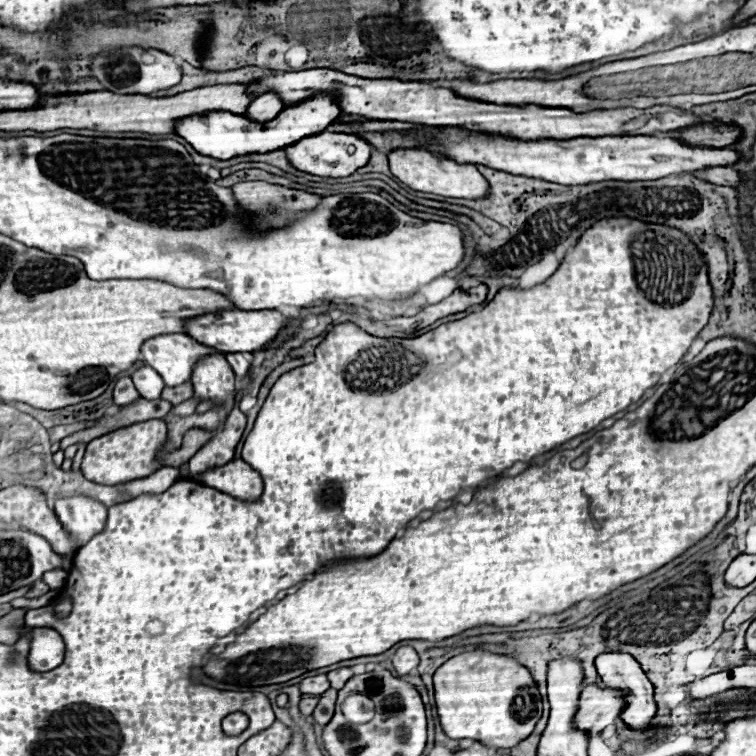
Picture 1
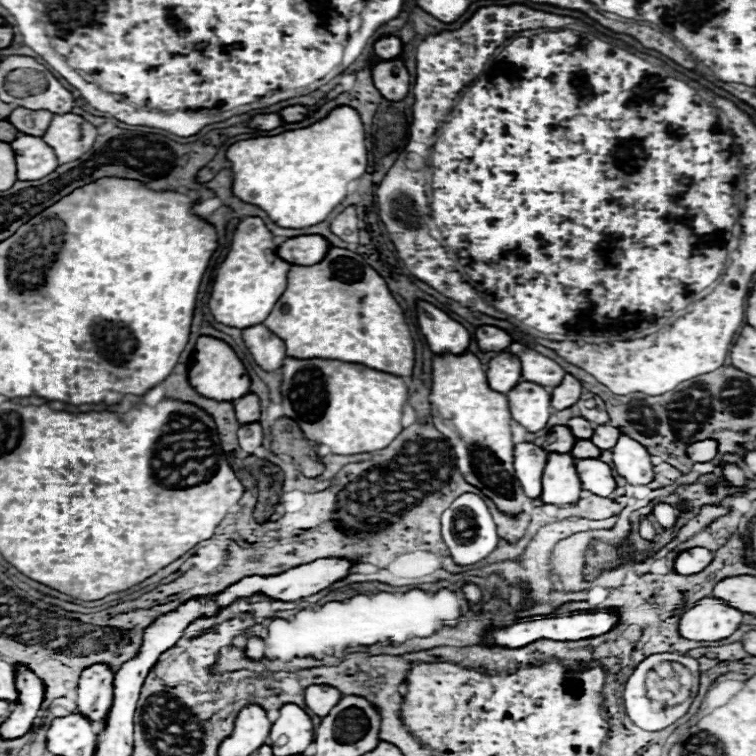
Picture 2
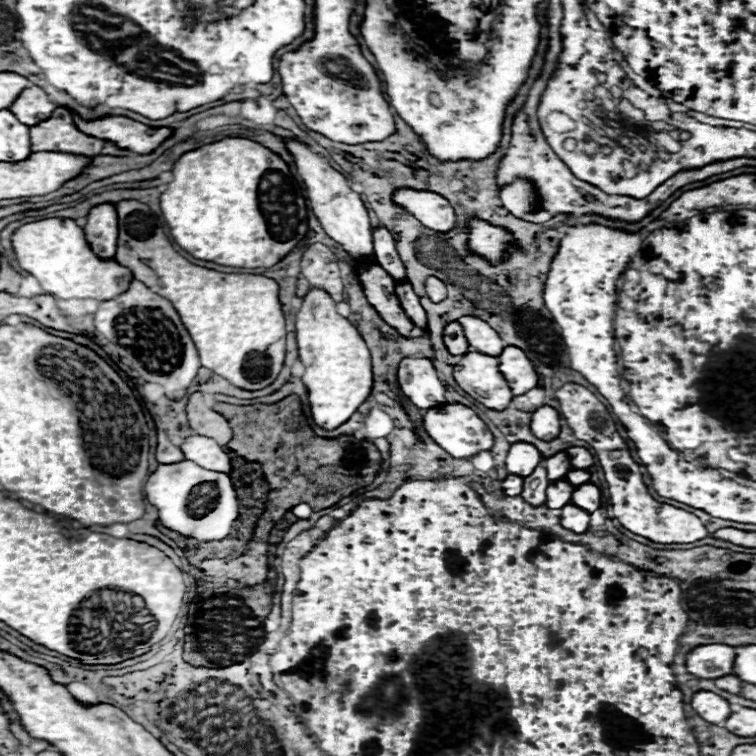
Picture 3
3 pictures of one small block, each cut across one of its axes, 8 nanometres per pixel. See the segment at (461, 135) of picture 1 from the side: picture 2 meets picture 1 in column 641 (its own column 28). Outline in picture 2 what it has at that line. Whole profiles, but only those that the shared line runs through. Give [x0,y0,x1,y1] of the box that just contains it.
[10,134,58,180]

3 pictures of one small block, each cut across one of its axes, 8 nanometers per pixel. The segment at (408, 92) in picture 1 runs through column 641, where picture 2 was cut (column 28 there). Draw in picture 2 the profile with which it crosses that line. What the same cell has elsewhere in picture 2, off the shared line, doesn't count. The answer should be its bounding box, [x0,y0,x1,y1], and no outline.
[8,108,52,136]

